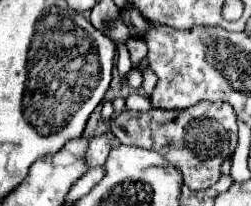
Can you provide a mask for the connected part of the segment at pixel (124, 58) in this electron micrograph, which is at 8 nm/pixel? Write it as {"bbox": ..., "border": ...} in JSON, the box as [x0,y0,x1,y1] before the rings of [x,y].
{"bbox":[117,43,131,77],"border":[[[121,43],[117,45],[117,69],[121,73],[121,77],[125,77],[125,73],[131,69],[131,61],[129,61],[129,51],[127,47]]]}

